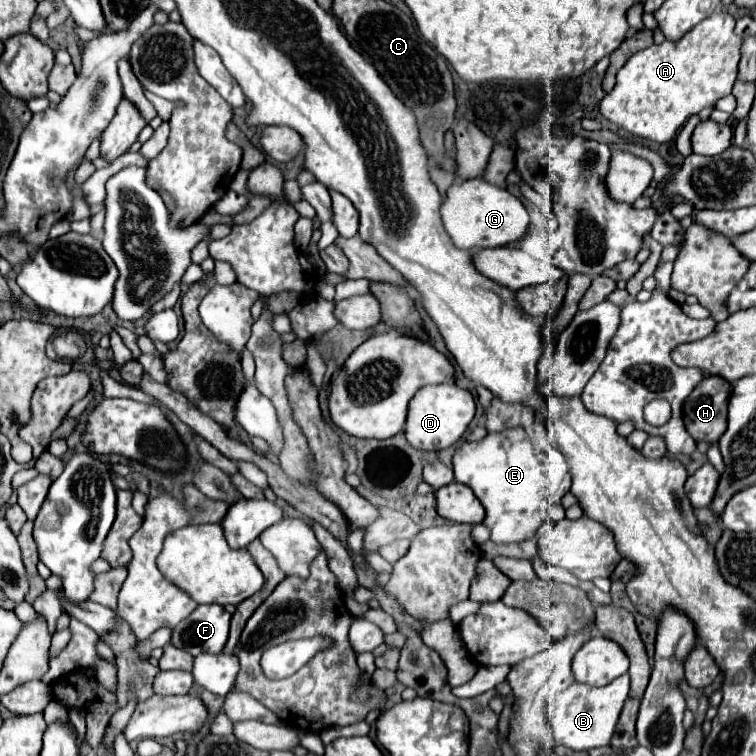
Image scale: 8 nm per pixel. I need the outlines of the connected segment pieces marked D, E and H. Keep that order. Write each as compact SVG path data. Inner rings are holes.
M427 385L417 391L409 403L409 415L405 423L405 437L415 449L441 451L455 445L469 429L475 417L475 399L467 389L457 385Z
M507 429L499 435L487 435L481 441L475 443L463 443L455 455L453 455L453 469L455 469L455 481L467 485L473 489L473 493L479 497L483 503L487 517L483 525L489 529L489 541L497 545L511 545L511 543L521 543L531 539L537 529L543 525L547 519L547 509L555 503L561 501L561 497L569 491L571 487L571 475L567 471L567 465L561 461L549 461L549 467L541 467L541 451L535 451L533 443L529 441L527 431L523 429Z
M719 375L705 377L683 405L687 431L695 441L717 443L727 429L727 399L733 385Z

